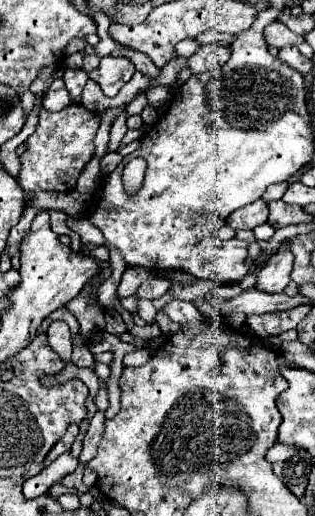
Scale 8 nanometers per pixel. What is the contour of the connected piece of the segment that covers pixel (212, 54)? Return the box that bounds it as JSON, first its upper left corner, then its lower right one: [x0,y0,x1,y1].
[189,45,231,75]

